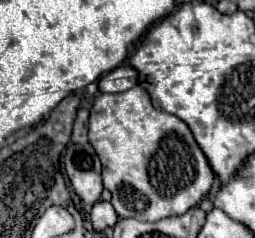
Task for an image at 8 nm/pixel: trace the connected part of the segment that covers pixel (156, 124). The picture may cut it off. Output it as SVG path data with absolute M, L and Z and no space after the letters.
M141 86L95 98L89 114L89 144L103 164L103 186L111 192L111 204L121 218L155 222L185 214L201 202L215 180L189 126L173 114L155 110Z

